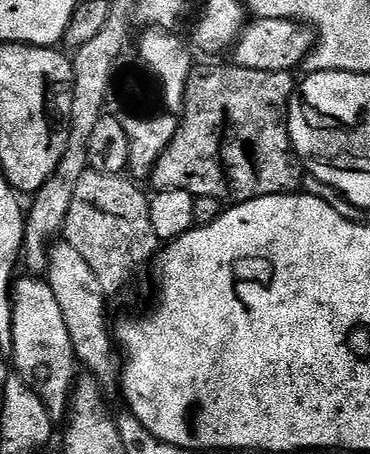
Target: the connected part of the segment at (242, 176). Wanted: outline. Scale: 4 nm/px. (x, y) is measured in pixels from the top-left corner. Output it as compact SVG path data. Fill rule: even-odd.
M235 62L227 63L193 67L178 130L152 168L150 184L156 192L186 190L194 197L209 196L235 206L267 196L286 196L301 187L306 169L288 133L288 101L297 86L293 73L246 70Z

